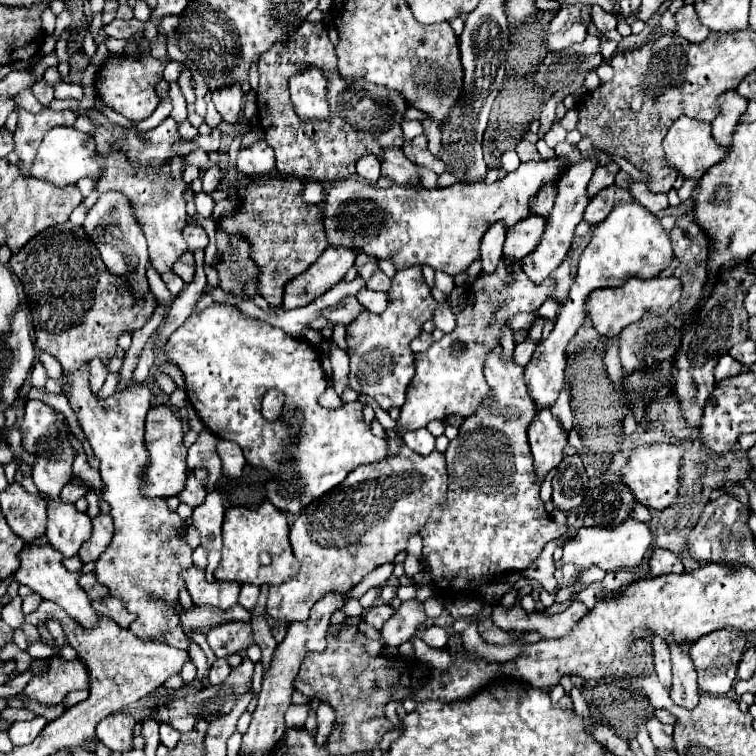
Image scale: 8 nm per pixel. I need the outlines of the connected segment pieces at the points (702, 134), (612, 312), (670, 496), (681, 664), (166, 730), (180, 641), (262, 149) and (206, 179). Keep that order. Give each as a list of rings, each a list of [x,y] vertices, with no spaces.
[[[681,115],[669,129],[669,133],[663,139],[663,149],[667,155],[667,163],[683,175],[683,179],[693,179],[699,181],[709,167],[713,167],[717,161],[721,161],[721,157],[725,157],[727,149],[721,149],[721,145],[717,145],[711,137],[711,125],[697,121],[693,117]]]
[[[655,277],[655,279],[627,279],[621,287],[597,289],[589,295],[587,301],[587,315],[591,317],[595,331],[601,337],[615,337],[627,325],[639,321],[645,313],[663,315],[671,305],[677,303],[681,297],[683,285],[677,277]]]
[[[655,443],[655,445],[635,447],[629,463],[625,465],[625,469],[621,469],[623,481],[625,481],[625,485],[629,485],[629,489],[635,495],[635,499],[639,503],[643,503],[645,507],[665,509],[665,507],[673,505],[677,495],[679,495],[679,487],[681,487],[681,479],[679,479],[681,459],[683,459],[683,451],[677,445]]]
[[[669,635],[669,653],[673,663],[673,687],[671,697],[675,703],[693,709],[699,701],[699,685],[697,673],[691,657],[687,655],[685,643],[677,643],[673,635]]]
[[[161,725],[161,743],[167,749],[173,749],[179,741],[179,731],[173,731],[169,725]]]
[[[179,625],[177,629],[171,629],[171,631],[167,633],[167,645],[177,647],[177,649],[189,649],[189,639],[187,639],[187,635],[183,633],[183,627],[181,627],[181,625]]]
[[[255,141],[249,149],[241,149],[237,157],[237,171],[245,177],[267,177],[275,171],[275,155],[265,141]]]
[[[211,165],[205,173],[203,173],[203,193],[211,195],[217,187],[219,187],[219,181],[221,181],[221,171],[219,171],[219,165]]]

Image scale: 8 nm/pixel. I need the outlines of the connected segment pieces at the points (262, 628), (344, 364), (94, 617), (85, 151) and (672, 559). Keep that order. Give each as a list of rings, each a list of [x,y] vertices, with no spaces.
[[[267,585],[261,587],[261,597],[257,601],[257,607],[253,611],[253,619],[251,619],[251,625],[253,625],[253,631],[255,631],[255,643],[261,647],[263,651],[263,657],[261,657],[261,665],[263,665],[263,671],[267,671],[271,667],[271,659],[273,659],[273,651],[277,647],[277,641],[273,639],[271,635],[271,627],[269,623],[265,621],[263,613],[265,613],[265,593],[267,593]]]
[[[327,339],[322,341],[320,349],[322,353],[329,355],[333,369],[335,391],[341,396],[348,384],[349,356],[345,351],[339,349],[335,343],[329,345]]]
[[[41,545],[41,547],[25,547],[21,551],[21,567],[15,575],[15,579],[27,587],[31,587],[35,593],[39,593],[43,599],[47,601],[55,601],[61,609],[65,609],[65,613],[77,621],[81,627],[91,629],[99,623],[101,615],[97,611],[93,611],[89,595],[85,593],[85,589],[81,589],[79,585],[79,578],[81,574],[94,571],[95,562],[87,563],[83,566],[82,570],[77,573],[70,573],[63,567],[61,563],[61,553],[57,553],[51,545]]]
[[[53,127],[53,129],[49,129],[43,137],[43,143],[41,143],[37,155],[35,155],[31,175],[57,185],[59,189],[77,183],[81,177],[99,175],[93,139],[87,133],[77,131],[75,127]]]
[[[661,547],[653,549],[649,567],[651,567],[651,571],[649,571],[651,577],[661,577],[661,575],[669,575],[669,573],[677,573],[677,575],[683,573],[681,559],[673,551],[661,549]]]

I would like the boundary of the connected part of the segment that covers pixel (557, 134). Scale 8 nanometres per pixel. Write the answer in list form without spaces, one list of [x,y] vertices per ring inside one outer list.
[[[555,123],[551,129],[549,129],[549,133],[545,135],[545,143],[553,149],[557,143],[561,143],[561,141],[565,141],[565,135],[567,135],[567,131],[559,125],[559,123]]]

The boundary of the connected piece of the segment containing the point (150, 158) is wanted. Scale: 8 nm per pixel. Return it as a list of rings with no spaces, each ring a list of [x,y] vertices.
[[[167,117],[155,129],[145,133],[139,129],[123,129],[123,131],[125,131],[125,139],[117,139],[101,123],[95,123],[95,129],[91,131],[91,137],[97,143],[97,153],[105,159],[103,175],[97,181],[97,191],[99,193],[121,191],[129,199],[135,211],[137,223],[143,229],[143,235],[147,239],[151,265],[159,273],[167,273],[171,271],[173,261],[177,261],[177,257],[187,251],[181,231],[187,225],[185,191],[189,189],[189,185],[183,181],[185,157],[175,155],[173,147],[179,141],[187,141],[187,143],[196,143],[206,152],[218,151],[221,132],[215,127],[208,135],[198,134],[193,139],[183,139],[177,131],[177,123],[173,121],[173,117]]]

